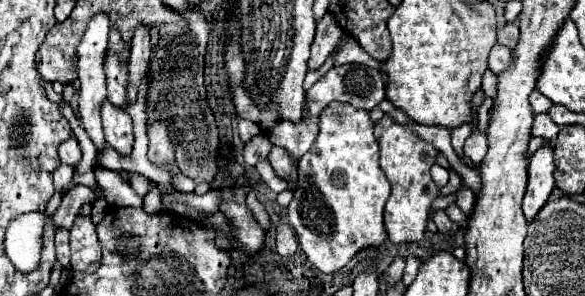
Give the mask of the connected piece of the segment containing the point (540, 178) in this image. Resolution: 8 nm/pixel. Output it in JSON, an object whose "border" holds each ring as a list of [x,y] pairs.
{"border":[[[543,145],[529,159],[529,183],[527,183],[527,193],[523,199],[523,215],[527,221],[533,221],[533,217],[547,203],[547,199],[555,187],[553,171],[555,171],[553,147]]]}

